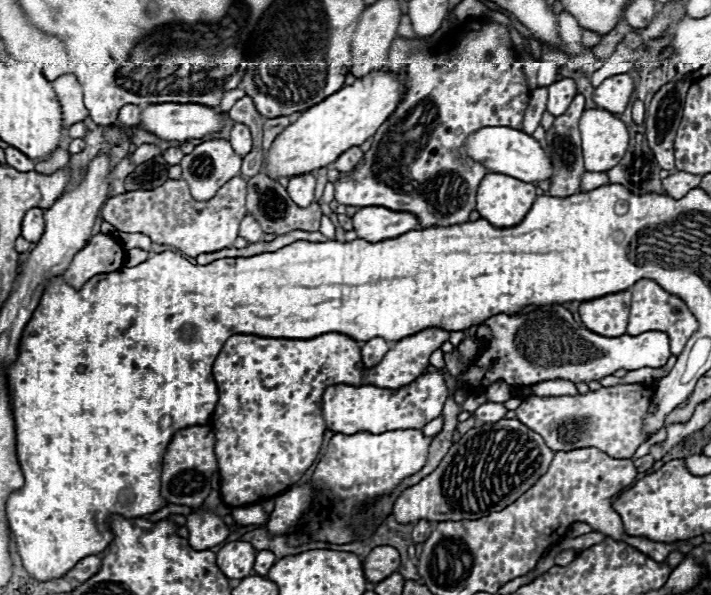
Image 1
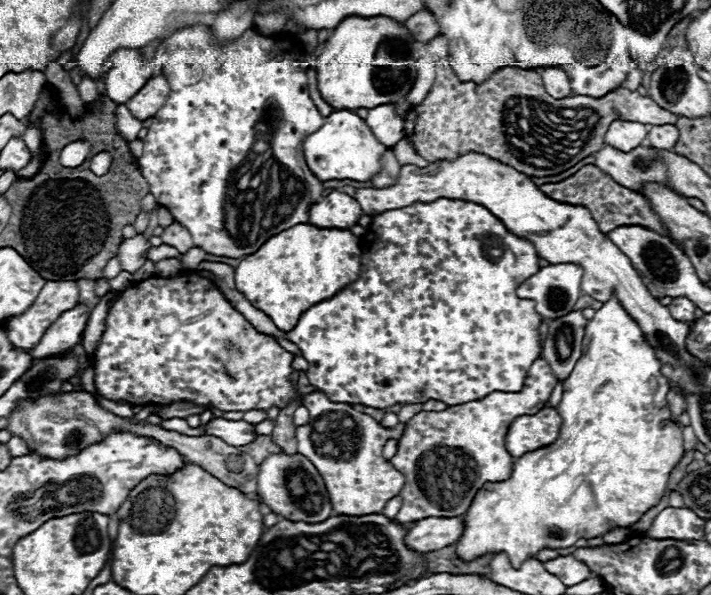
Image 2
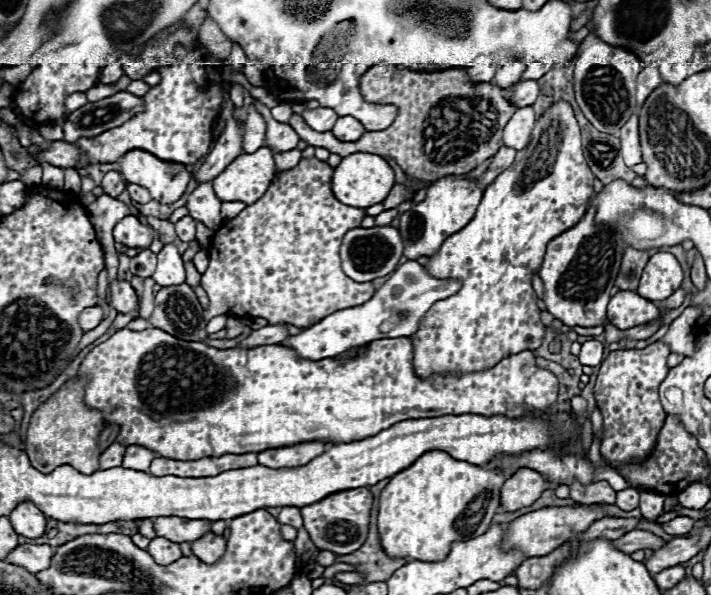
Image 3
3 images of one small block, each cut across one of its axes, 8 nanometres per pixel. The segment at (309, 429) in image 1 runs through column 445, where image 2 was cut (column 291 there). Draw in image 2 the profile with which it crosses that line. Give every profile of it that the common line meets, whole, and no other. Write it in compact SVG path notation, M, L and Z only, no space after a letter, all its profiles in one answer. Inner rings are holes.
M436 200L432 204L418 202L374 216L370 226L366 228L366 234L360 238L360 248L362 254L358 278L330 300L324 300L306 310L300 316L298 324L286 334L286 338L294 342L306 358L306 376L314 388L322 388L322 392L326 392L330 400L346 400L346 404L362 404L380 410L386 410L394 404L424 404L428 400L440 400L448 406L454 406L480 400L490 392L518 392L522 388L526 372L540 352L538 326L544 322L534 310L534 300L520 300L516 296L518 284L538 272L538 254L528 240L510 234L504 224L480 204L464 200Z

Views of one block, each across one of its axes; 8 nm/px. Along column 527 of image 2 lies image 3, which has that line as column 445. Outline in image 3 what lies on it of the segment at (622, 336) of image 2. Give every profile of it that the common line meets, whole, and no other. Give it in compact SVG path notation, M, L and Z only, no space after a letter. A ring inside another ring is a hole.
M432 450L422 454L412 466L394 474L380 494L378 536L382 536L382 550L394 558L410 558L422 562L446 560L454 540L470 540L490 528L490 520L500 508L500 488L504 482L506 478L498 470L484 470L474 464L454 460L446 452Z

